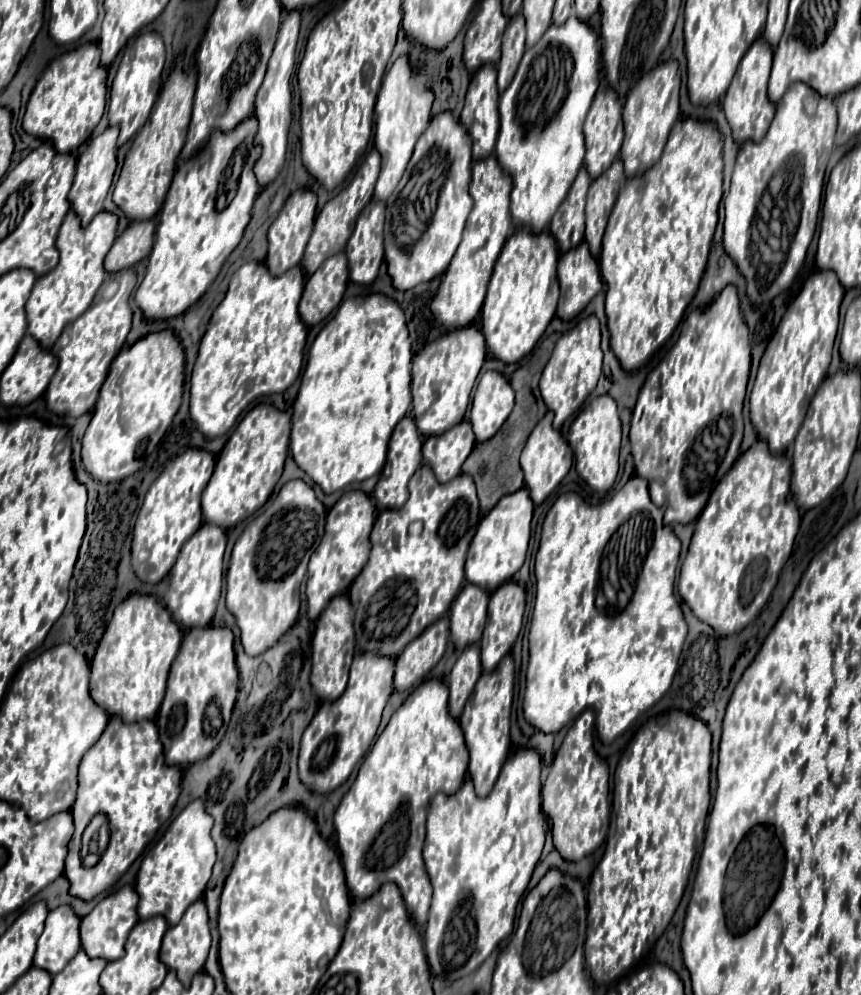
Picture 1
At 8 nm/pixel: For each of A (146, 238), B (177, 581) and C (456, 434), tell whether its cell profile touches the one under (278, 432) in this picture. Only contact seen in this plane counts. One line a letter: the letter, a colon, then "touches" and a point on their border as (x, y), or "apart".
A: apart
B: touches (215, 524)
C: apart

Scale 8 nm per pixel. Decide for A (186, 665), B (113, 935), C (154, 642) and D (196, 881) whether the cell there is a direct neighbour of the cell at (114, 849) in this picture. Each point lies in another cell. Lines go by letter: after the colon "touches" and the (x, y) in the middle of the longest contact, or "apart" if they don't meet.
A: touches (162, 748)
B: touches (105, 892)
C: touches (130, 722)
D: touches (150, 844)

